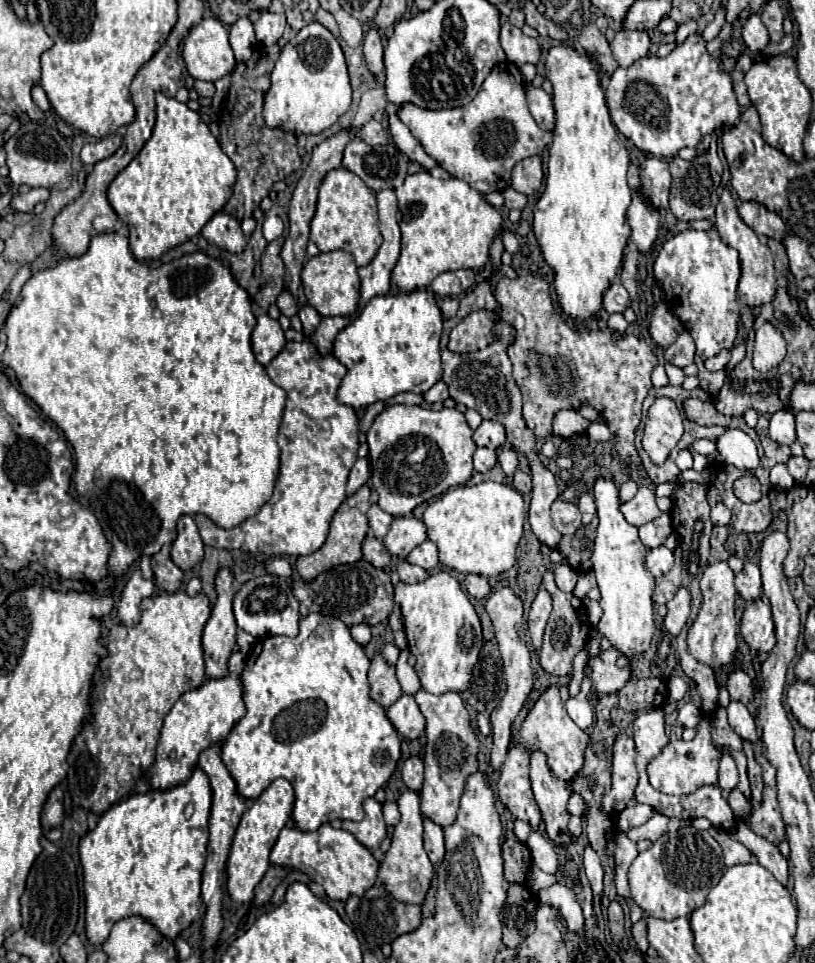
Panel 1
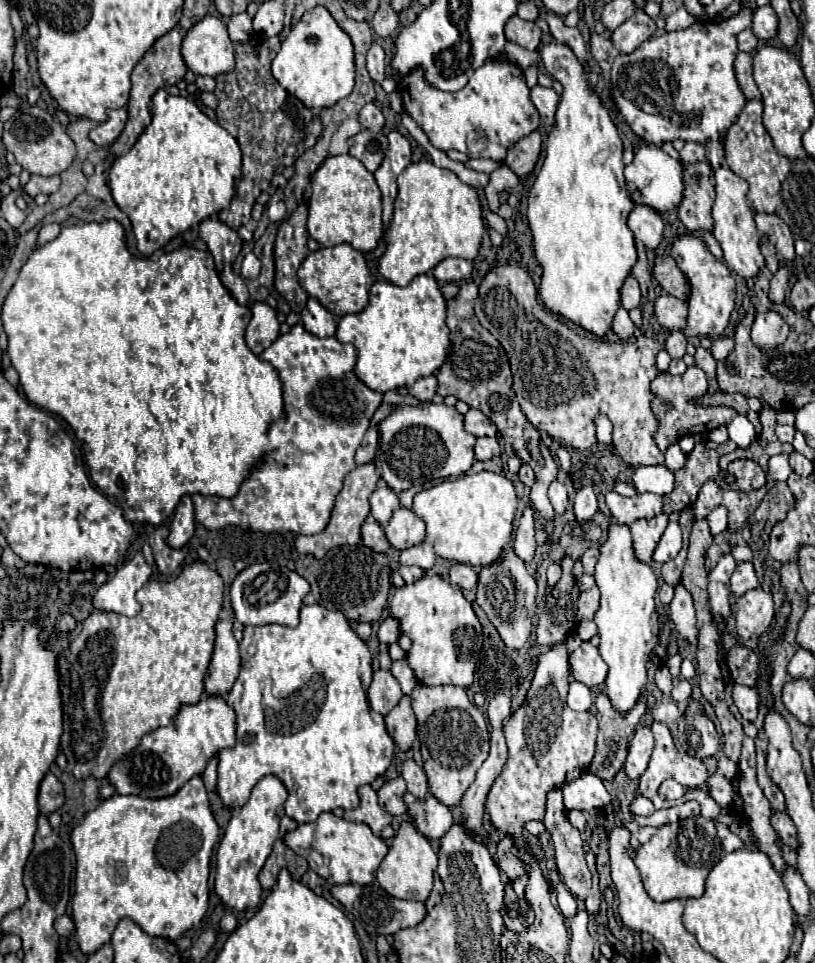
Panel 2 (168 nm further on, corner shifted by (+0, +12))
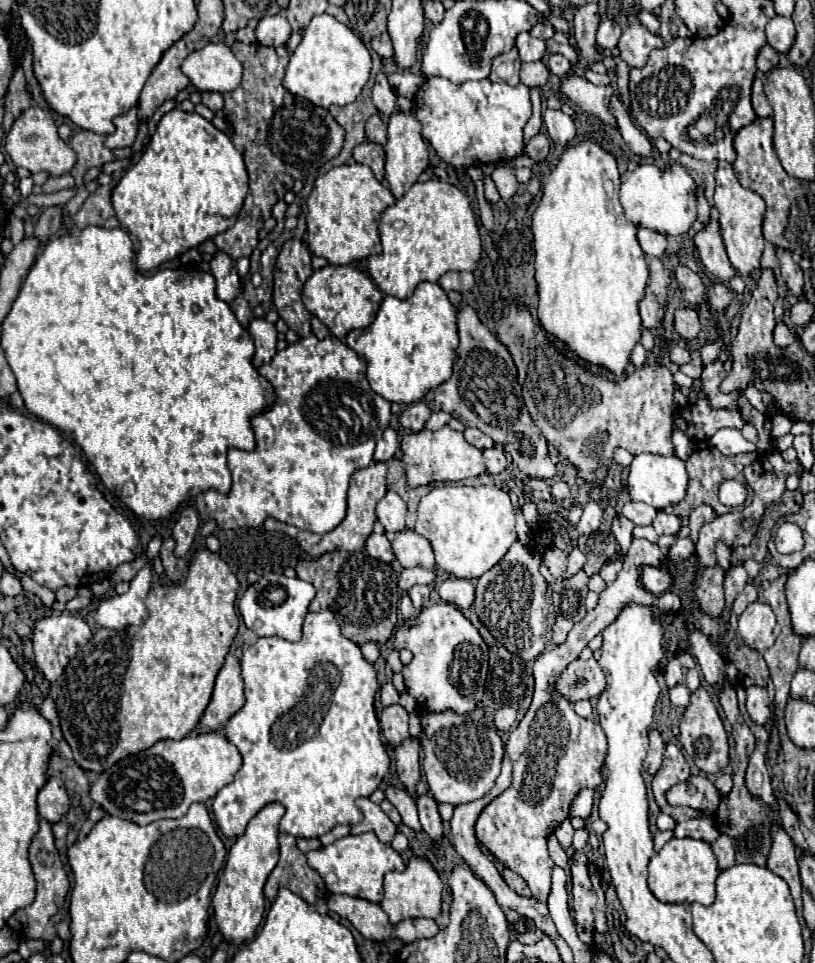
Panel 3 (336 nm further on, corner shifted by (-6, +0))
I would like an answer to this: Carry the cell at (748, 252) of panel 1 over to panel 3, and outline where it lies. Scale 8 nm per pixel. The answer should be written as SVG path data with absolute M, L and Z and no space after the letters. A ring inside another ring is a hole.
M719 167L715 173L717 187L715 187L715 207L719 211L719 225L721 225L721 235L723 243L729 255L729 261L733 269L739 275L753 275L759 271L759 259L763 253L763 233L761 233L761 221L765 213L765 201L751 189L743 189L733 173L731 167Z

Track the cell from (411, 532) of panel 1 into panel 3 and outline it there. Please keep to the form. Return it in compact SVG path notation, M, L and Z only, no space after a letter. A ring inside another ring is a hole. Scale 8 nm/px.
M399 531L393 545L393 553L399 559L399 563L403 567L415 567L415 565L423 565L427 569L435 569L435 559L433 559L433 549L431 543L415 533L415 531Z

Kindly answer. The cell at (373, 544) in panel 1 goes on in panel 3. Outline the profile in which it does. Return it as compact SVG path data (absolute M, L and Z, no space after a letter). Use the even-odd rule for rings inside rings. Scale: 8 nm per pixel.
M371 533L369 539L367 539L365 551L367 551L371 557L383 561L383 563L391 563L391 561L395 559L393 549L391 549L391 543L389 543L389 539L385 537L385 533Z

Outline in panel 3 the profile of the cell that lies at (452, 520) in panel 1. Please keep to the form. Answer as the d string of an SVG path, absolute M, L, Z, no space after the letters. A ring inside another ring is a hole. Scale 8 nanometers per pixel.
M489 473L481 474L472 478L472 486L467 484L446 484L439 489L433 489L429 495L425 495L419 501L419 511L417 511L417 523L415 531L429 539L433 551L435 551L435 561L437 567L461 577L461 579L479 579L485 571L489 571L493 565L501 561L501 557L509 551L509 547L517 541L515 529L515 511L509 495L503 489L497 489L493 484ZM482 478L487 480L483 482Z

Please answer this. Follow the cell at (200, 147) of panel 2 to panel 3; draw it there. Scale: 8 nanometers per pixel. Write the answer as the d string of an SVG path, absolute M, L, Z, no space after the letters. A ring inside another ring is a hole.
M175 107L161 117L141 159L123 173L111 199L119 223L139 239L141 247L137 253L137 267L141 271L151 271L233 227L248 191L249 177L243 155L235 149L231 139L199 113L185 113Z

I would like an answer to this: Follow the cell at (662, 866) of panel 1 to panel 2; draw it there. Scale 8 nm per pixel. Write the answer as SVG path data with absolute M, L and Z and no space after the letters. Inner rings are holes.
M699 815L659 827L659 831L637 849L635 865L639 867L645 891L653 901L689 899L703 895L705 879L715 863L721 859L721 855L723 849L715 825Z

